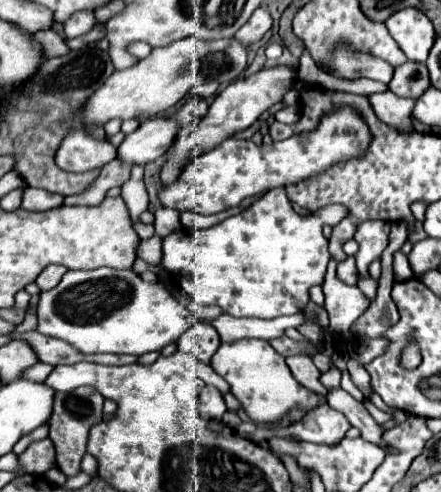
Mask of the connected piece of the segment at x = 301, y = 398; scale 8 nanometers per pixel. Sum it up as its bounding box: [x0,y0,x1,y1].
[211,340,325,424]

